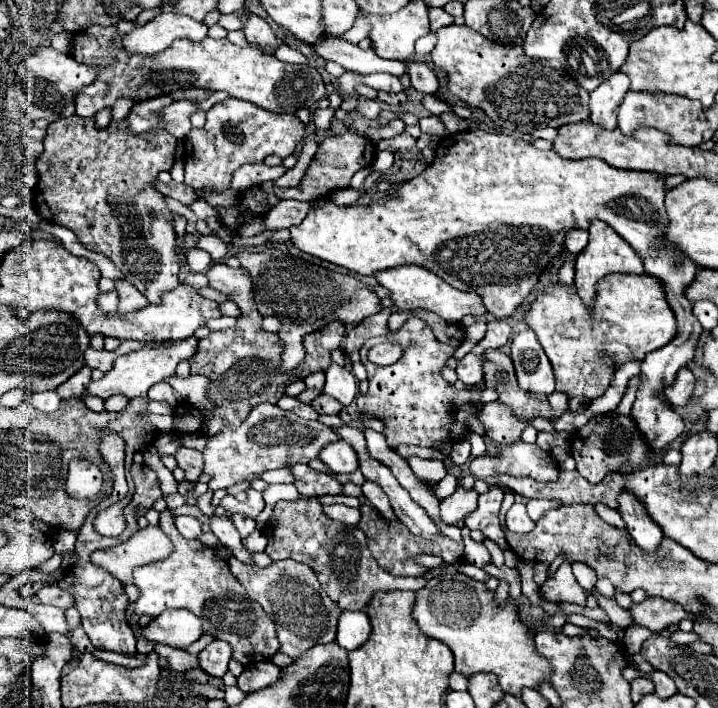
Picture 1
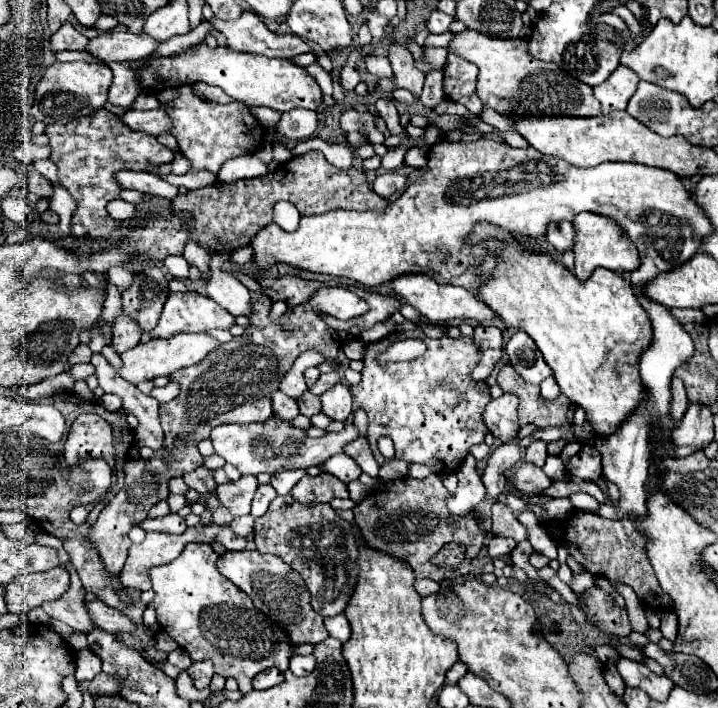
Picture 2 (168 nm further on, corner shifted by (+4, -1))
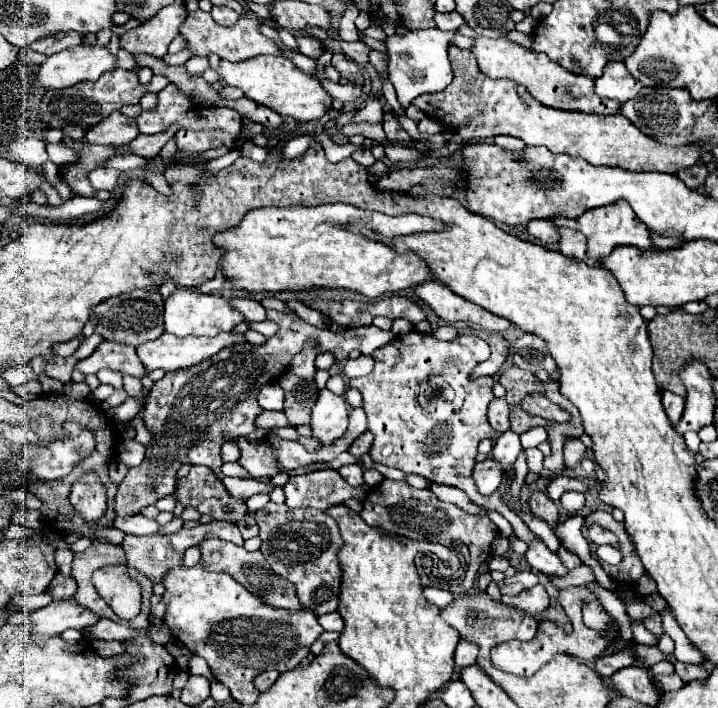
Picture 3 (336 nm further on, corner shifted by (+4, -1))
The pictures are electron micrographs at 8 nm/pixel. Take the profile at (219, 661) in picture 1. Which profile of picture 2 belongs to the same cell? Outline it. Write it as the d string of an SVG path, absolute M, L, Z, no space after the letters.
M202 660L202 662L194 662L188 668L188 674L194 680L196 688L206 688L214 676L214 664L210 660Z

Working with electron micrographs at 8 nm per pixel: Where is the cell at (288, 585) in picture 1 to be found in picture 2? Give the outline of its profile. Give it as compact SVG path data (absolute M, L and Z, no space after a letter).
M240 550L240 552L226 552L218 558L218 570L224 578L244 590L254 606L262 610L270 620L274 620L294 644L312 642L318 644L328 638L328 630L324 626L324 618L314 612L310 604L310 592L302 580L302 576L288 566L282 558L274 554L262 554L258 550Z

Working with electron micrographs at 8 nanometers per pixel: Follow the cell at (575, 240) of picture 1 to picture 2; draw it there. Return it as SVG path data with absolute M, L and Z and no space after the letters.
M556 222L548 226L548 234L546 240L558 250L558 252L566 252L574 248L576 242L576 230L570 222Z

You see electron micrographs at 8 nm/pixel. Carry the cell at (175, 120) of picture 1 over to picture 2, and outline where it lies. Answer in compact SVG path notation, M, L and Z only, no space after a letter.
M164 108L154 110L128 110L122 116L122 122L126 122L132 130L142 130L148 134L168 134L170 132L170 116Z

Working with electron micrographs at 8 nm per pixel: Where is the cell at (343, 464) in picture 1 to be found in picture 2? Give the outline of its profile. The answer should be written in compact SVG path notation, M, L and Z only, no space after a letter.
M344 452L336 454L336 456L330 456L326 462L324 462L324 470L336 478L340 478L342 482L352 482L352 480L358 480L358 476L362 474L362 470L358 470L356 462L346 456Z

